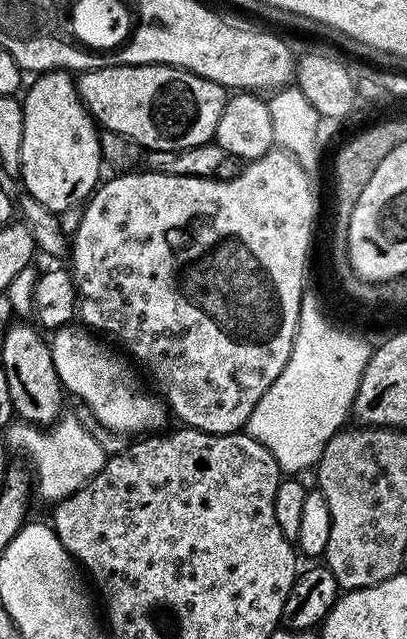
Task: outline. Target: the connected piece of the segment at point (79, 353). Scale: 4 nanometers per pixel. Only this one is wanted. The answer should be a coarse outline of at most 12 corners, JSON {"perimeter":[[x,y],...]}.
{"perimeter":[[73,323],[55,371],[98,423],[141,435],[167,418],[130,358]]}

